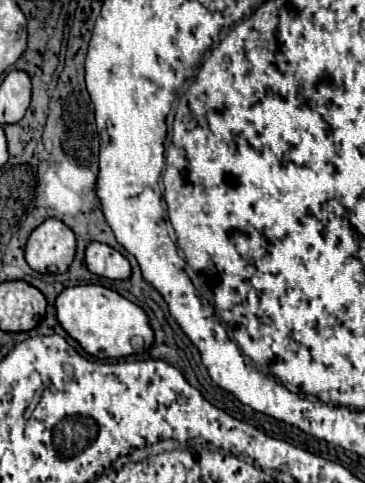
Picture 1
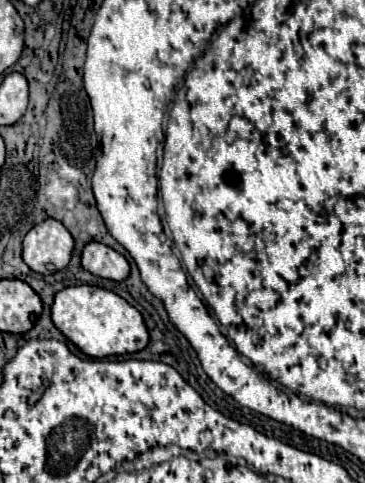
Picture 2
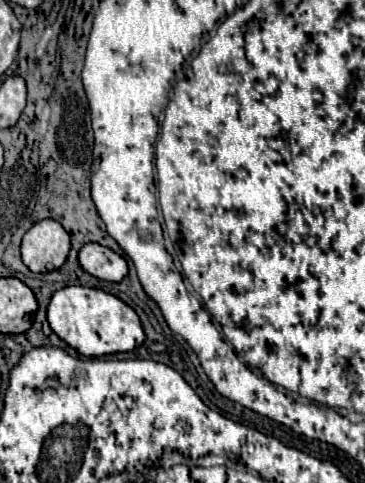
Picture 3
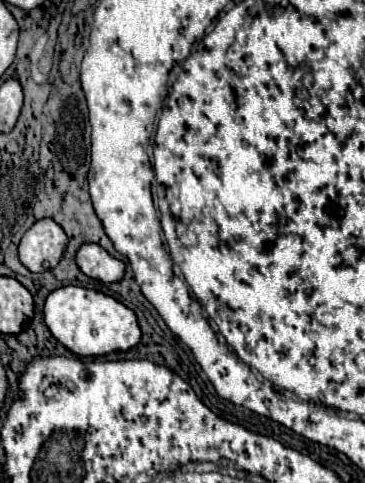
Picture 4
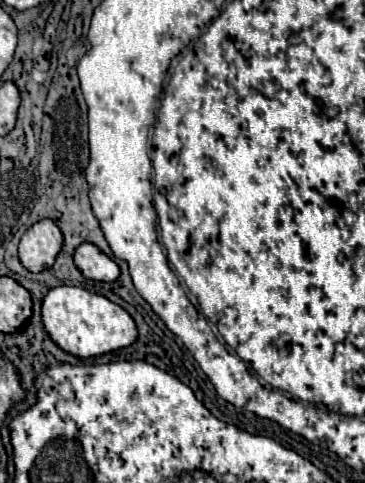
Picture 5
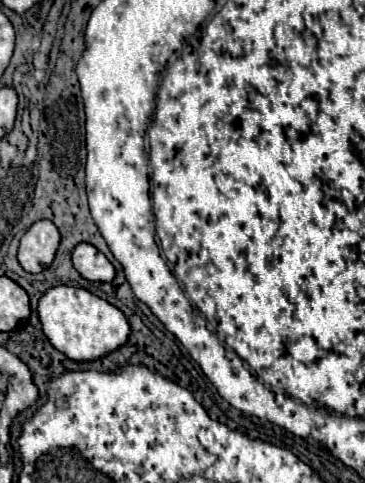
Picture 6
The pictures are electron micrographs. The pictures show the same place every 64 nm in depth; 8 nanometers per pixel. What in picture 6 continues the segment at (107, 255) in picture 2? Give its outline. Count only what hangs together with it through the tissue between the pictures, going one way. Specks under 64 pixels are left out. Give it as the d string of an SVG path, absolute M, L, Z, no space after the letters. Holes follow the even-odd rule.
M78 244L72 252L74 268L92 282L112 282L116 276L116 270L112 262L92 244Z

